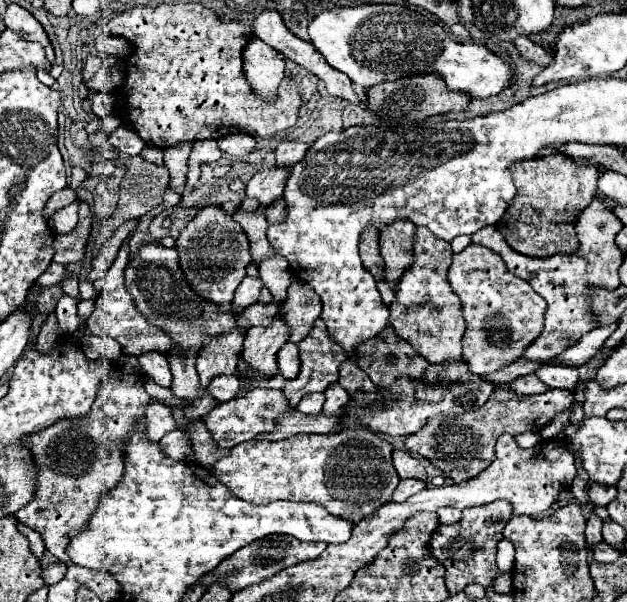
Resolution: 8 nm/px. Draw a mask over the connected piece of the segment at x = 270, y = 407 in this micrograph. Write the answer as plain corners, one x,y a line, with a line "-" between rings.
251,388
245,396
233,398
229,402
221,402
211,414
207,416
207,428
213,434
219,448
233,448
245,440
253,440
257,434
267,434
275,430
275,422
285,416
285,412
293,412
283,396
283,390
269,390
269,388

